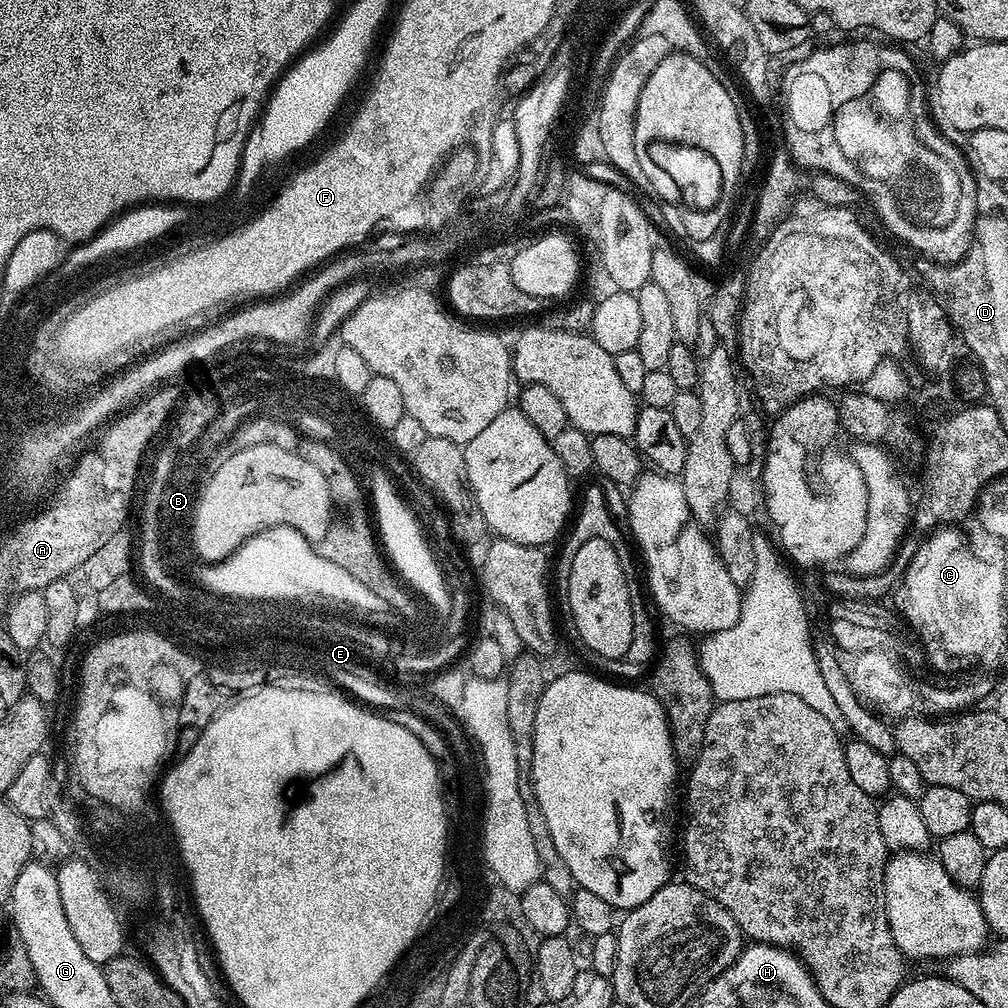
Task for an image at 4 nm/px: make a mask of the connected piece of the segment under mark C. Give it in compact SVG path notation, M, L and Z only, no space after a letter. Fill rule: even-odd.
M941 526L923 541L916 552L916 564L909 564L912 572L904 572L908 584L900 592L900 608L911 616L924 636L927 636L932 660L939 668L954 668L972 660L976 653L1001 636L1001 577L987 570L985 563L974 554L971 542L963 531L956 526Z

